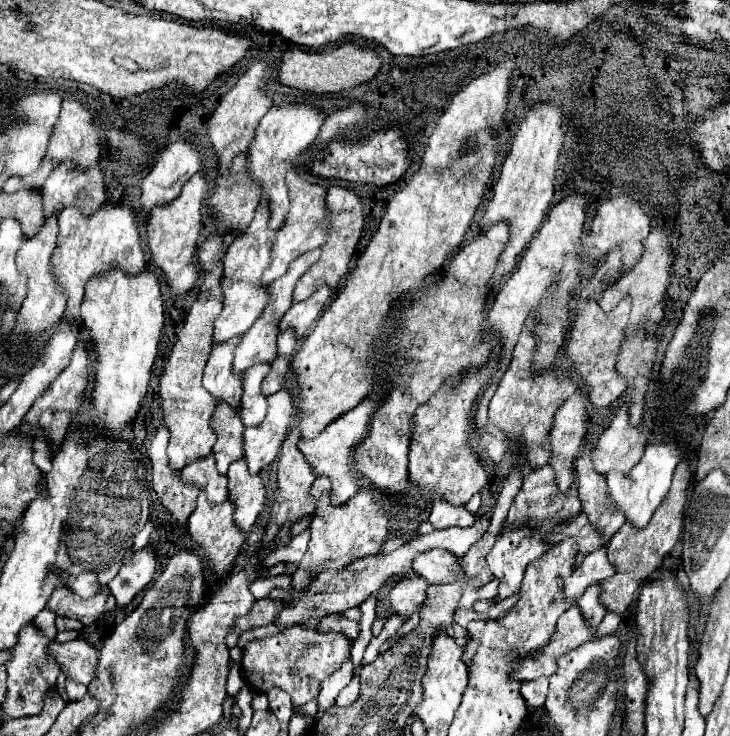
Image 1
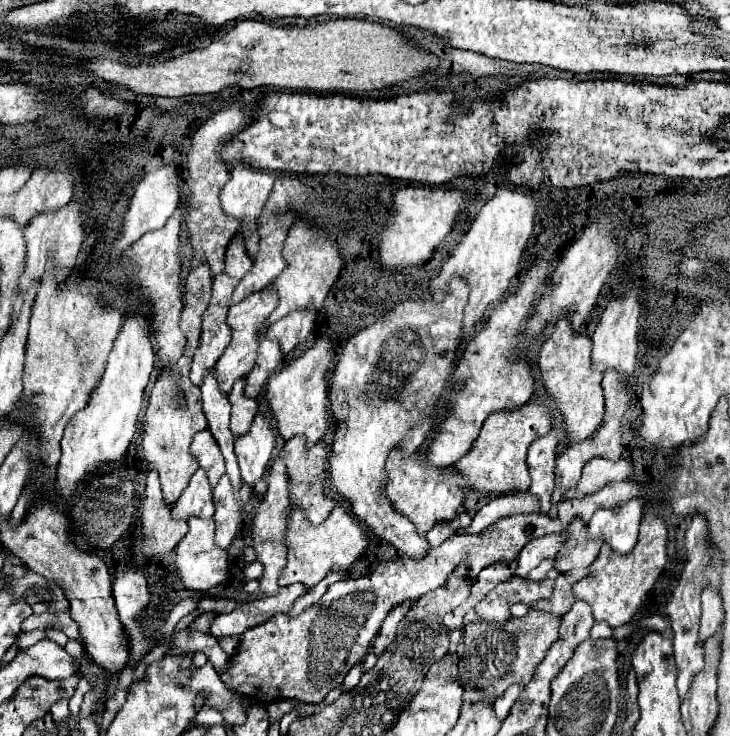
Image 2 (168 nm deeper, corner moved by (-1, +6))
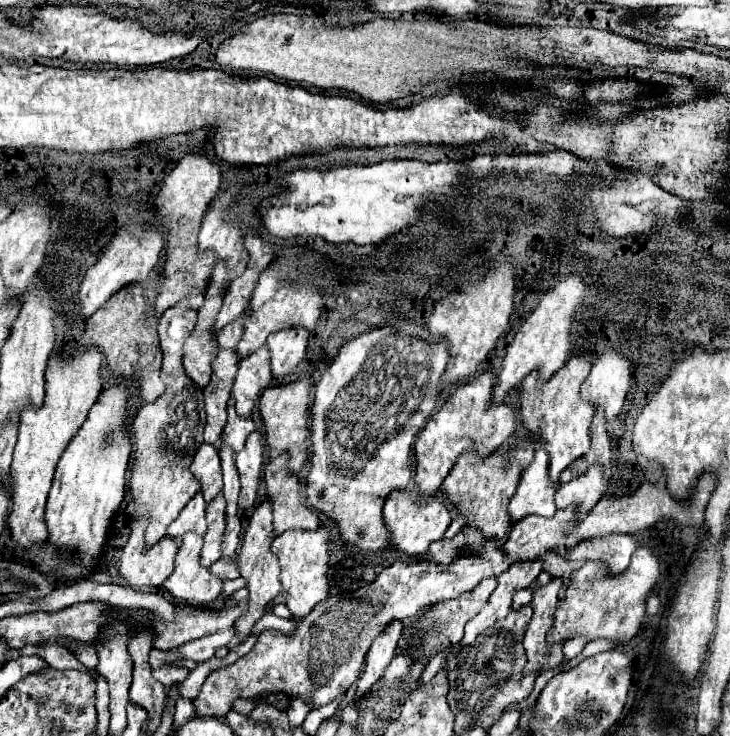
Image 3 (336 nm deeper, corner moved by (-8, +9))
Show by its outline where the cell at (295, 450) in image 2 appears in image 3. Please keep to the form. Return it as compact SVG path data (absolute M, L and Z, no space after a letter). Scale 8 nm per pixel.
M288 453L272 457L264 467L266 493L274 503L274 535L288 529L316 529L320 525L318 513L306 507L302 481L288 471Z

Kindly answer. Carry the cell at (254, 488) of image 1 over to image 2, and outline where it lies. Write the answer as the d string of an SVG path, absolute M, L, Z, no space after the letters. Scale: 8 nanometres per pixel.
M223 476L219 484L213 488L213 502L215 502L215 514L213 514L215 544L219 548L227 548L235 538L235 534L239 532L243 510L243 506L235 502L231 482L227 482L227 476Z

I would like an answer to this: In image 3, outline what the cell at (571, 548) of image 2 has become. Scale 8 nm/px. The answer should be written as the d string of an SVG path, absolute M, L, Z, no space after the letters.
M548 551L542 557L542 563L544 563L544 571L548 571L552 577L562 577L564 579L564 587L570 581L570 573L582 565L580 561L570 561L556 551Z

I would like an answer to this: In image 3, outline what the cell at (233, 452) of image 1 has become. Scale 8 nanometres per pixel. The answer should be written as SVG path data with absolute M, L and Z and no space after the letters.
M202 443L192 459L190 471L200 481L206 501L212 501L222 491L222 469L216 445Z

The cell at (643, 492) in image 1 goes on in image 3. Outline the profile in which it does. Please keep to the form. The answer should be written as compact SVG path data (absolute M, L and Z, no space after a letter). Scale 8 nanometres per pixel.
M628 533L582 539L568 553L568 559L602 561L610 569L610 573L620 573L628 567L630 557L636 549L636 543L638 543L636 535L628 535Z

